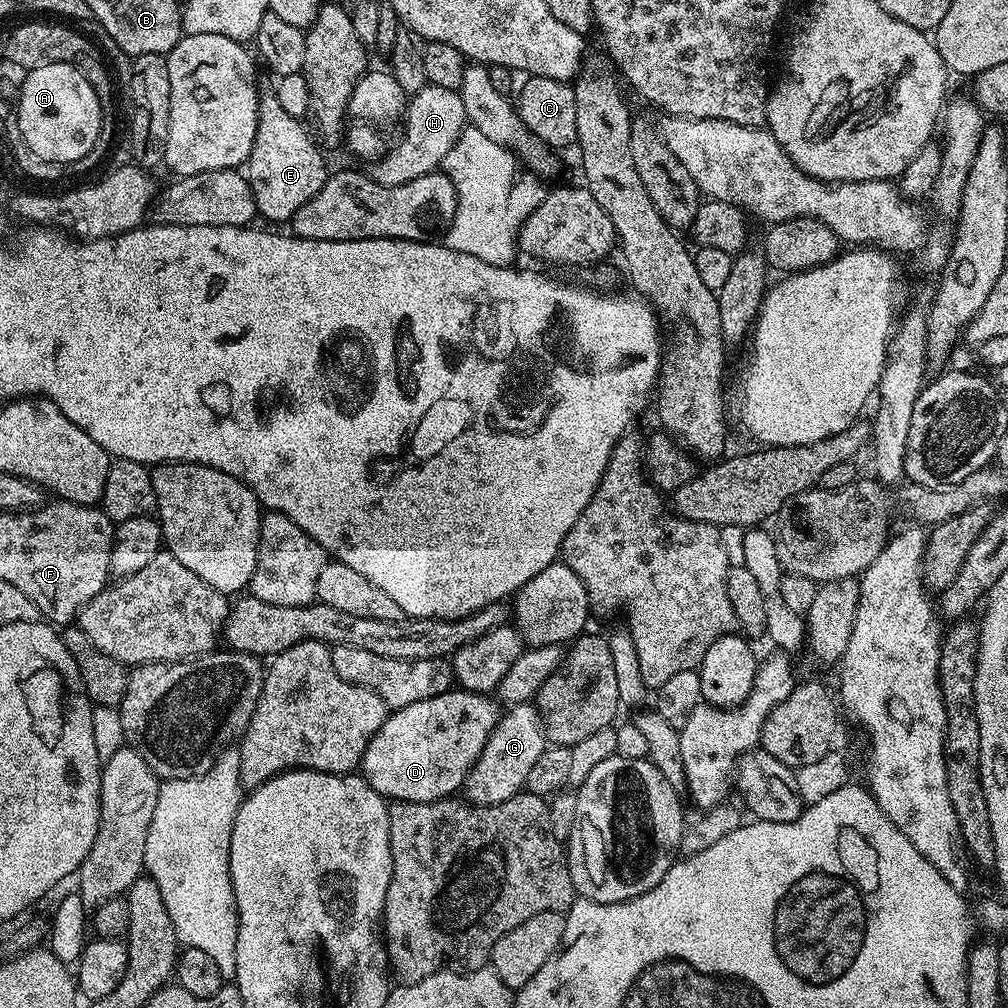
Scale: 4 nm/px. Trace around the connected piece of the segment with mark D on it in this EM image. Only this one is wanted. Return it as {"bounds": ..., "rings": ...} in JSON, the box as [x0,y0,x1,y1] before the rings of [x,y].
{"bounds":[359,690,501,802],"rings":[[[449,690],[434,698],[422,698],[422,702],[410,702],[410,706],[389,711],[382,726],[378,726],[378,734],[370,738],[360,759],[359,771],[365,782],[389,801],[434,802],[451,797],[463,789],[469,770],[478,762],[501,715],[497,701],[491,695],[478,692]]]}

